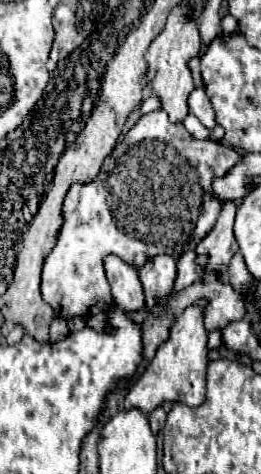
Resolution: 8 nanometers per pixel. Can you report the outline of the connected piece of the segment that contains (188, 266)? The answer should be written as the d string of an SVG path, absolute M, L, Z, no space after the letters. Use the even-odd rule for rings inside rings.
M193 250L185 252L185 254L179 258L177 270L179 270L179 272L177 272L177 280L175 280L173 292L179 292L179 290L183 290L185 286L193 284L195 280L201 280L201 278L203 278L201 266L195 264L195 252L193 252Z

